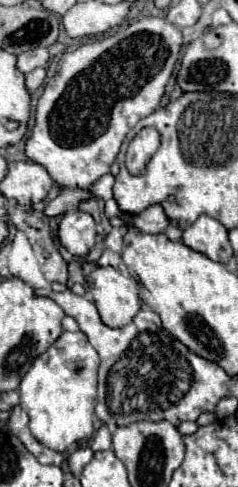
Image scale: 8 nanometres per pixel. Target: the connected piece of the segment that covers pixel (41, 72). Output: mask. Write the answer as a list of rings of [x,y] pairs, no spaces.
[[[37,68],[37,70],[29,72],[29,74],[27,74],[27,88],[29,88],[31,92],[35,92],[35,90],[43,84],[45,74],[47,74],[47,70],[45,70],[45,68]]]

